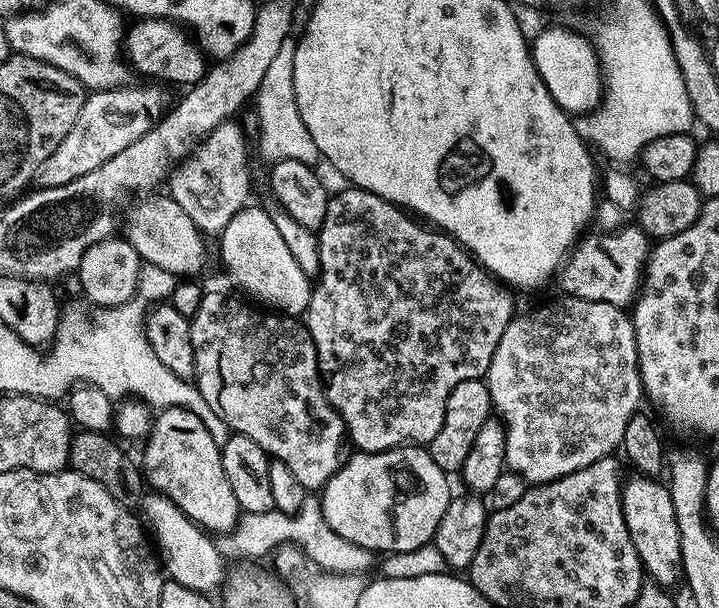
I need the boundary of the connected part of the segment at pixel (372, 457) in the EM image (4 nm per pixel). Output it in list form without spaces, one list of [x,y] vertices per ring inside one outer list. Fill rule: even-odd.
[[[401,446],[385,452],[356,450],[353,453],[319,493],[322,514],[330,530],[334,530],[334,534],[342,534],[346,542],[354,542],[354,546],[362,546],[373,554],[416,550],[423,544],[433,543],[438,522],[442,522],[442,514],[446,514],[454,489],[448,485],[449,473],[441,470],[438,462],[430,458],[427,447]]]

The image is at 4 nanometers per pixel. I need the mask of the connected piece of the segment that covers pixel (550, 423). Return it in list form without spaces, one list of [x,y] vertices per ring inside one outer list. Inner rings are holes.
[[[564,298],[561,301],[561,304],[548,304],[545,308],[536,308],[533,312],[526,313],[525,316],[513,315],[506,330],[502,330],[502,339],[498,341],[498,350],[494,350],[494,354],[490,358],[486,377],[495,415],[504,425],[506,434],[504,462],[507,471],[515,472],[517,476],[524,479],[525,485],[528,486],[554,482],[566,474],[574,474],[574,470],[582,470],[586,466],[598,462],[603,456],[613,455],[623,445],[626,422],[630,422],[632,415],[641,407],[644,396],[644,384],[640,380],[640,367],[638,366],[638,346],[634,338],[631,315],[623,308],[610,306],[610,302],[590,302],[575,298]]]

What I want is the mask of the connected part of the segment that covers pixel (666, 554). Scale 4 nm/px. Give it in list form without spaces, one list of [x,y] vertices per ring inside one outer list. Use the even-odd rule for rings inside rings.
[[[632,474],[623,481],[620,497],[622,514],[626,518],[626,530],[630,530],[630,542],[638,550],[640,567],[647,579],[665,590],[671,584],[680,584],[684,567],[682,566],[682,546],[678,542],[678,518],[674,518],[674,498],[667,483],[659,479]]]

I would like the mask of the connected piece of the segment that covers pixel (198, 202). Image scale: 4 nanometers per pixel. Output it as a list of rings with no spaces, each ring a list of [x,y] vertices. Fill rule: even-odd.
[[[230,119],[217,126],[170,176],[171,198],[190,214],[194,225],[204,234],[223,232],[226,222],[249,203],[252,176],[248,173],[248,144],[244,141],[243,130],[236,123],[235,119]]]

